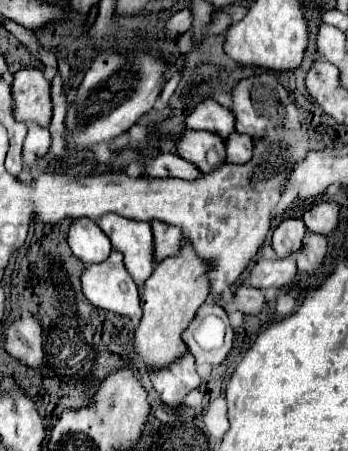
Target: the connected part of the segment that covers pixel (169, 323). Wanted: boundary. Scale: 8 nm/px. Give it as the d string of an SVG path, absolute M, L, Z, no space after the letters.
M184 237L182 247L176 255L156 265L156 271L146 281L146 293L142 295L144 315L134 335L136 355L144 363L142 371L164 367L166 363L172 363L174 359L178 359L178 355L188 353L186 345L182 343L182 331L194 319L198 307L208 299L208 293L210 293L208 273L210 271L212 271L212 265L206 263L206 259L200 259L196 255L188 237Z

